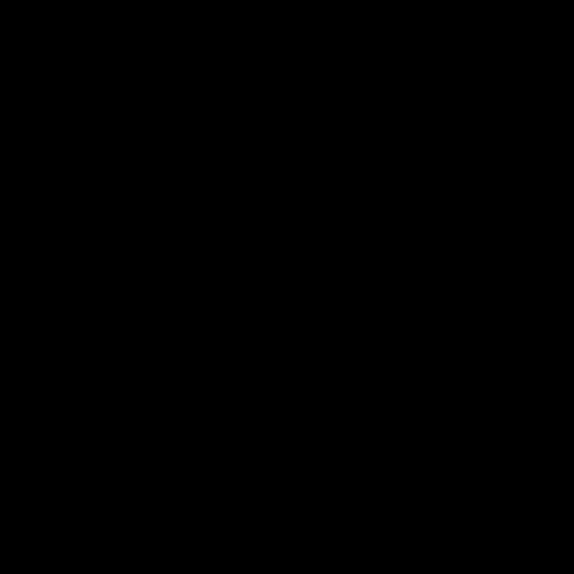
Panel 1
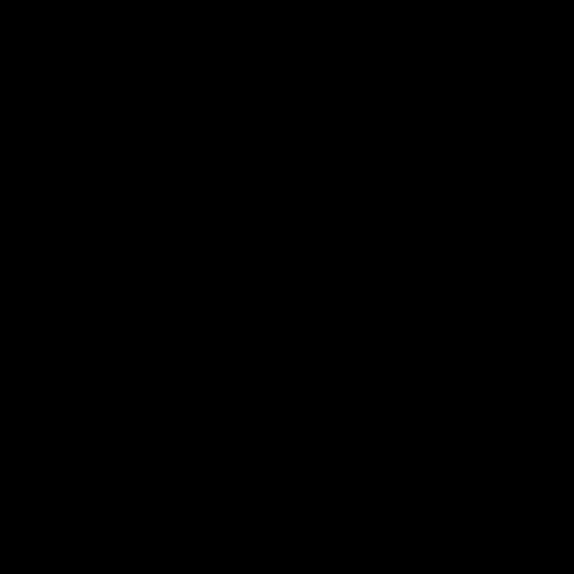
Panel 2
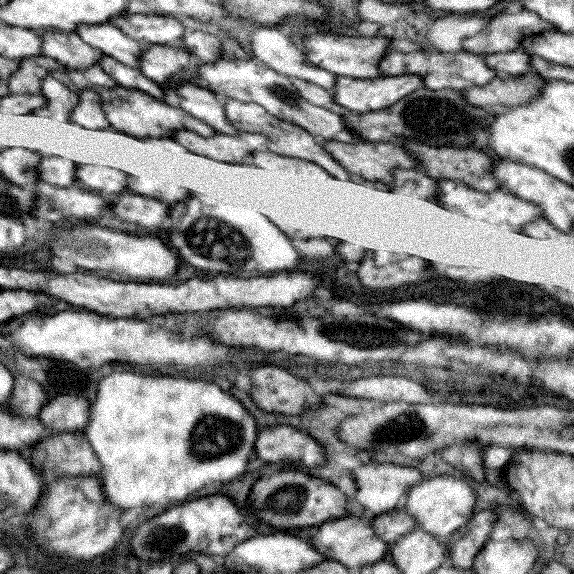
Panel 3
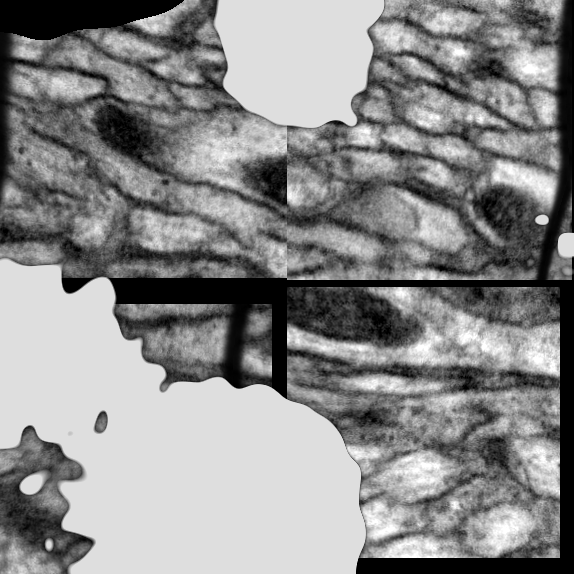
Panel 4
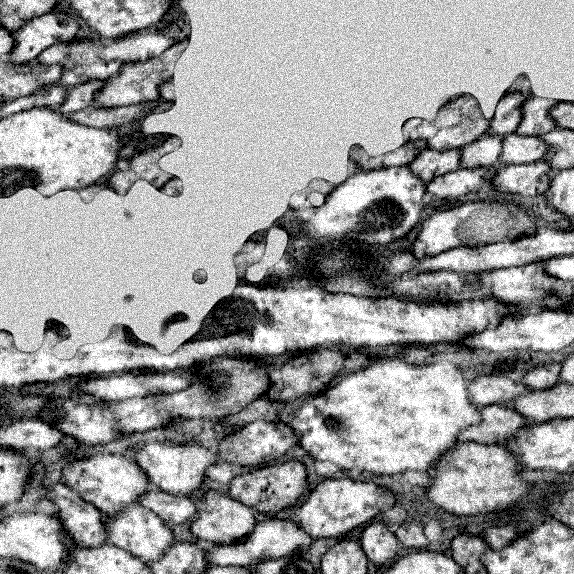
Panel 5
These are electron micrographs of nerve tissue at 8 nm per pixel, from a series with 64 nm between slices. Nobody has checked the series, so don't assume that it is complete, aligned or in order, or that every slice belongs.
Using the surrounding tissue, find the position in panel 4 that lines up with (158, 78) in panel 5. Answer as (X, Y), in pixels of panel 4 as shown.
(102, 73)

